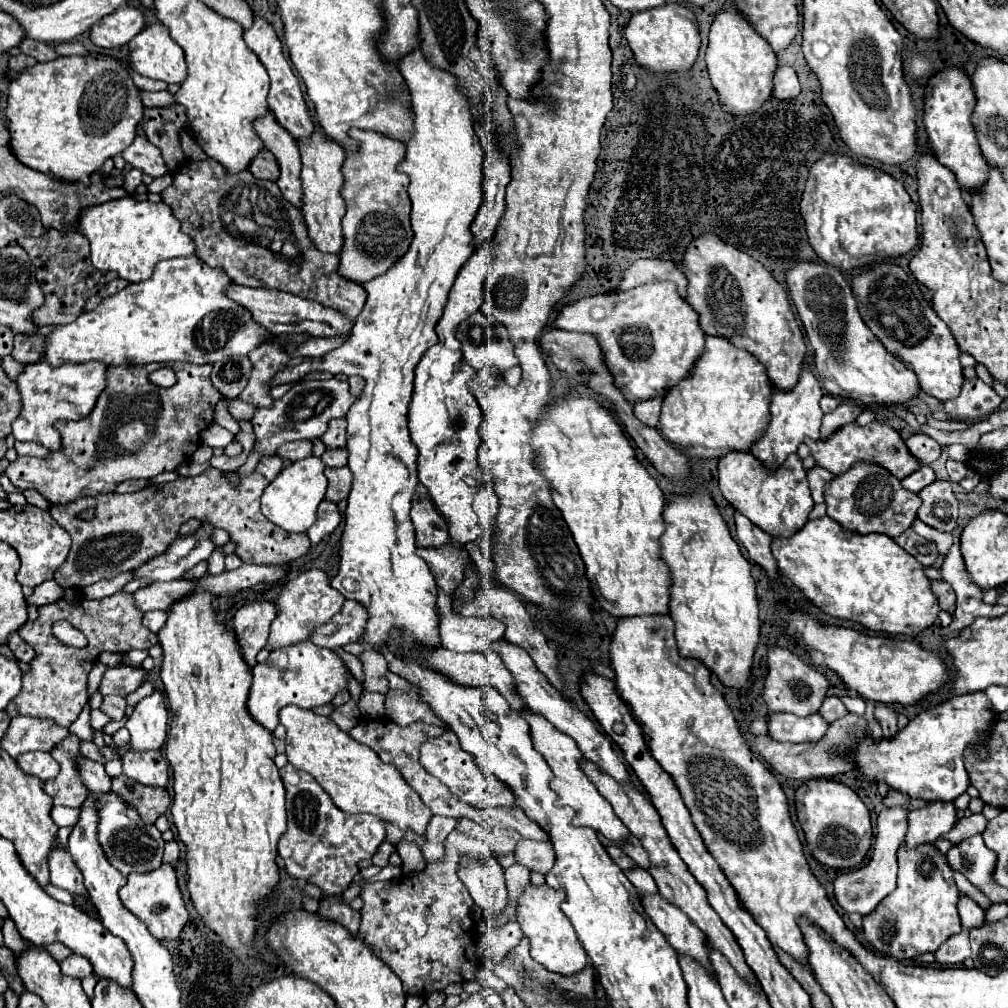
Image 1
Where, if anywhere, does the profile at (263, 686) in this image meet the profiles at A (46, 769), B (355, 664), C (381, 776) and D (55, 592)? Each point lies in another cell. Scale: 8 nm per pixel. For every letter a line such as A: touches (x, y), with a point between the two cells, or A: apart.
A: apart
B: touches (343, 661)
C: touches (292, 704)
D: apart

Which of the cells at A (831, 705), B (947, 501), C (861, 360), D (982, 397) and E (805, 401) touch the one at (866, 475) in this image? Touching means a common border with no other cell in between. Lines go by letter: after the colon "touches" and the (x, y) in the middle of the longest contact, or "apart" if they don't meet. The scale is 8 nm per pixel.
A: apart
B: touches (920, 505)
C: apart
D: apart
E: apart

